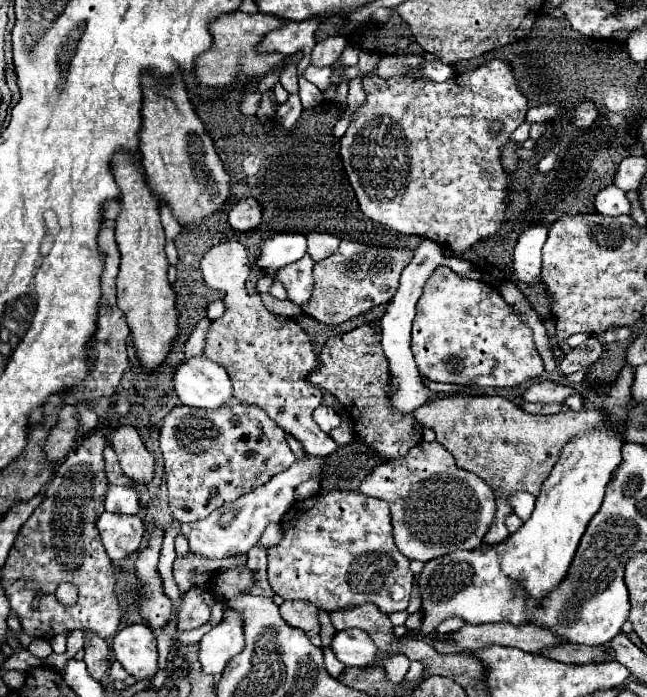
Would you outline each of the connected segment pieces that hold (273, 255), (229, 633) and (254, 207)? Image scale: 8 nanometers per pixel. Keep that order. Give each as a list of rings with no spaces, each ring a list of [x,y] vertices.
[[[281,233],[263,243],[259,265],[267,271],[277,271],[283,265],[299,261],[307,253],[307,239],[299,233]]]
[[[227,607],[223,619],[201,639],[199,663],[203,665],[203,671],[219,675],[243,645],[243,613]]]
[[[253,197],[239,201],[229,211],[229,225],[235,231],[251,231],[259,223],[261,223],[261,207],[259,207],[259,203]]]

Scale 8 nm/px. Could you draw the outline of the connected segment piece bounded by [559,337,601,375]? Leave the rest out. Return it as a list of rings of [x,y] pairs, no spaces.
[[[589,337],[583,345],[571,349],[569,353],[565,353],[565,357],[561,359],[559,363],[559,369],[569,375],[569,373],[575,373],[579,369],[583,369],[585,365],[591,365],[599,359],[601,355],[601,343],[595,339],[595,337]]]

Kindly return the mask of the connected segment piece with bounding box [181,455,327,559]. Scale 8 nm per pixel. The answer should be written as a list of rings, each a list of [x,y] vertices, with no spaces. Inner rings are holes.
[[[305,455],[305,457],[297,459],[287,471],[275,475],[271,481],[267,481],[265,485],[261,485],[253,493],[247,493],[239,501],[215,509],[205,519],[181,525],[181,535],[189,541],[189,551],[193,555],[199,555],[205,559],[225,559],[225,557],[245,555],[259,541],[269,523],[281,521],[281,517],[287,513],[287,509],[295,503],[295,489],[301,483],[309,481],[309,479],[321,481],[325,463],[327,463],[325,457]]]

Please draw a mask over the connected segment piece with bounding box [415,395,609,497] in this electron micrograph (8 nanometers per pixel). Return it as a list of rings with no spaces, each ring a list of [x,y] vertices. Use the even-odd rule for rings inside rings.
[[[449,395],[439,397],[415,411],[417,423],[435,431],[437,441],[447,445],[451,455],[455,457],[457,467],[467,469],[489,483],[489,487],[501,487],[505,495],[515,491],[527,491],[531,495],[539,495],[543,481],[549,477],[555,461],[559,461],[559,451],[569,439],[575,439],[579,433],[591,433],[601,427],[607,427],[607,415],[603,411],[581,411],[575,413],[571,409],[563,409],[557,415],[527,415],[521,407],[517,407],[511,399],[505,397],[487,397],[487,395]]]

